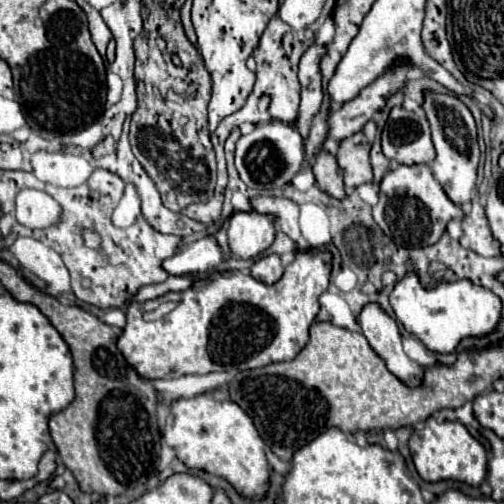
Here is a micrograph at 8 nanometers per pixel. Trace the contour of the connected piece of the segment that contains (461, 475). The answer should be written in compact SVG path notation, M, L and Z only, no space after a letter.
M428 417L422 429L416 429L410 437L410 453L416 465L416 471L424 481L442 481L456 479L468 485L480 485L486 477L486 449L474 439L460 421L436 421Z

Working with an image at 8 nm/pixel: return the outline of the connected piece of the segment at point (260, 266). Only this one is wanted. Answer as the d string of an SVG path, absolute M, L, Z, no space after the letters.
M266 255L266 257L260 257L254 265L252 265L252 277L256 277L258 281L262 283L276 283L284 273L284 265L280 261L278 255Z

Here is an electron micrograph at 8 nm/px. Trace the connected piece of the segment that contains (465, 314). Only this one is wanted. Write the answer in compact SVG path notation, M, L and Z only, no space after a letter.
M408 273L396 283L394 291L390 293L390 305L404 329L414 333L430 351L438 353L454 351L464 337L482 337L490 333L498 325L502 307L500 299L492 291L474 287L474 283L466 279L456 283L440 281L436 287L424 289L416 273Z

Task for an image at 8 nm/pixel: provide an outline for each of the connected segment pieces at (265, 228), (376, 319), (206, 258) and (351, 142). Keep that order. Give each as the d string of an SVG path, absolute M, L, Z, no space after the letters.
M256 211L234 213L230 217L228 243L236 259L252 259L266 251L276 237L276 217Z
M378 303L364 305L358 315L358 323L362 335L398 379L414 387L422 383L422 367L404 353L396 321Z
M214 235L202 237L186 245L178 255L166 259L164 267L170 275L202 275L224 261L224 253Z
M368 121L362 131L340 141L338 147L338 163L344 169L344 185L358 187L362 183L372 181L372 165L370 165L370 147L376 135L376 125Z

